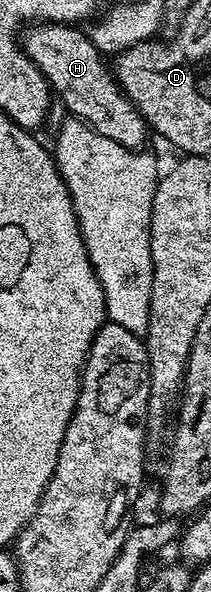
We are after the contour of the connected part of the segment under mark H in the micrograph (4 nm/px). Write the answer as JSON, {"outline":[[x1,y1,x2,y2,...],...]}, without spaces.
{"outline":[[41,21,32,23,19,34,24,53,42,71,58,101,69,109,77,121,85,121,98,135,122,143,122,147,137,151,145,148,144,140,150,137,144,116,121,91,105,54,94,45,91,36,72,23]]}

